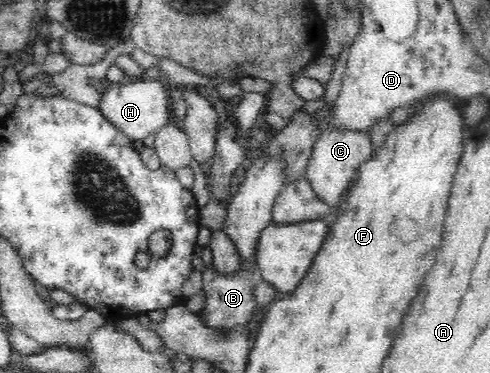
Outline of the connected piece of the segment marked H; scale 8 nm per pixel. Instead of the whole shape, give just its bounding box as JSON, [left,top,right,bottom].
[99,80,172,141]

